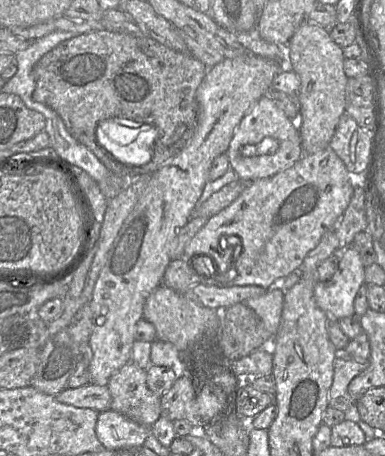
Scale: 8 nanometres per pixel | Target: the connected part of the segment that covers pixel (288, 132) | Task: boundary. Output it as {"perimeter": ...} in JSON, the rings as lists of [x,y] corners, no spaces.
{"perimeter":[[[265,95],[243,117],[226,152],[231,168],[239,179],[255,182],[271,177],[295,165],[301,158],[302,147],[299,130]]]}

